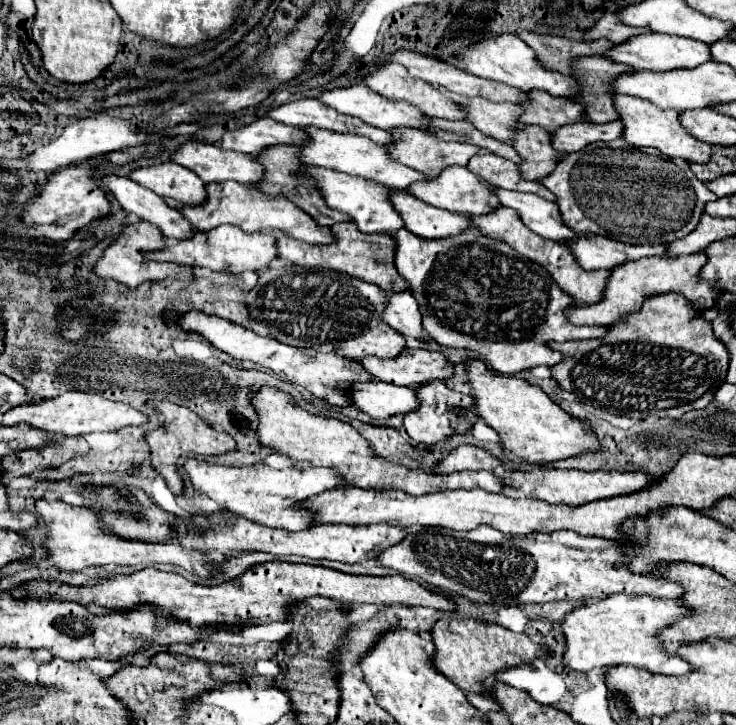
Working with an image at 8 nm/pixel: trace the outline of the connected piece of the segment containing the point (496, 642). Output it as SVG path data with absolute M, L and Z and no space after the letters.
M474 618L438 620L432 628L432 640L436 646L436 654L432 656L434 668L464 692L484 692L486 688L480 682L494 682L496 672L522 662L532 662L542 654L542 648L536 648L526 634L512 632L500 624L478 622Z

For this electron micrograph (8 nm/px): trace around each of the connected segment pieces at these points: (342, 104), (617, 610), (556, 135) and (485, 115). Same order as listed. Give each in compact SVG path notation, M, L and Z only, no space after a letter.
M354 84L348 88L334 88L334 90L326 90L318 96L320 102L324 102L326 106L334 108L338 114L346 114L346 116L354 116L360 118L364 122L368 122L370 126L376 128L384 128L384 130L392 130L398 126L408 126L408 128L426 128L426 116L416 110L414 106L406 104L406 102L386 102L386 98L380 98L380 94L364 88L362 84Z
M612 594L602 600L586 602L572 608L558 624L560 632L566 638L566 652L562 662L576 672L624 664L660 674L686 674L690 666L678 654L668 654L666 646L654 638L660 628L676 622L684 614L686 606L678 598L660 600L650 596Z
M572 122L568 126L560 126L552 132L552 146L558 152L576 152L584 146L598 142L598 140L616 140L620 138L620 122L606 122L606 124L592 124L592 122Z
M474 96L462 102L462 112L466 114L466 122L470 122L476 130L496 140L512 140L512 130L518 126L516 118L522 110L516 104L496 104L486 98Z

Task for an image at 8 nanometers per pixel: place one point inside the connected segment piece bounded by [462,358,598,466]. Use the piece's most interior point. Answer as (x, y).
(533, 430)

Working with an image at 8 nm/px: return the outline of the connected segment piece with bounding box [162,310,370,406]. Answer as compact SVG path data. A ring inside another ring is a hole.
M190 310L190 312L180 314L180 318L178 318L176 312L164 312L162 320L166 324L180 324L180 328L184 332L202 334L208 342L212 342L214 348L226 352L228 356L232 356L236 360L256 362L256 364L272 370L278 378L288 380L288 382L298 384L298 386L304 386L310 394L314 394L316 398L322 398L322 400L330 402L332 406L350 406L348 394L346 394L348 386L352 382L356 382L356 380L360 380L360 382L370 380L370 374L366 370L362 370L360 362L352 362L348 358L342 358L336 352L328 352L328 354L316 352L314 356L306 356L298 348L280 344L280 342L276 342L276 340L272 340L268 336L260 336L260 334L256 334L256 332L252 332L248 328L242 328L238 324L232 324L230 320L220 318L220 316L208 316L204 312Z

